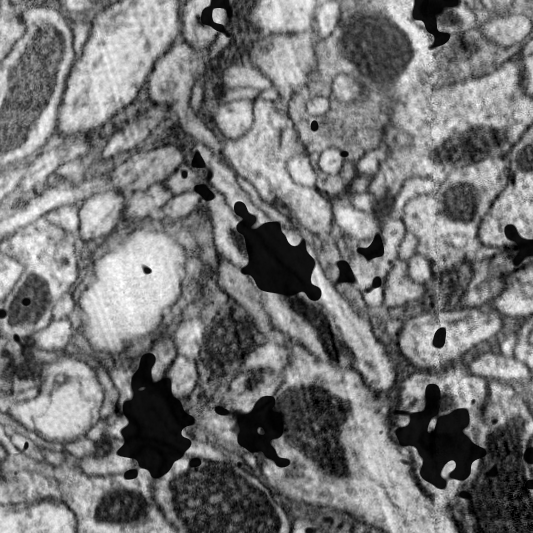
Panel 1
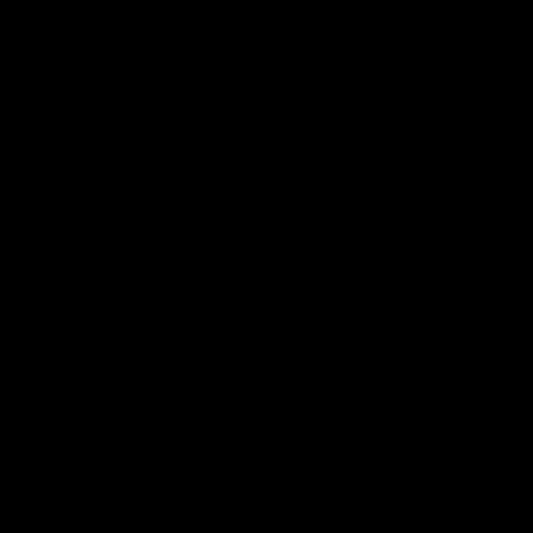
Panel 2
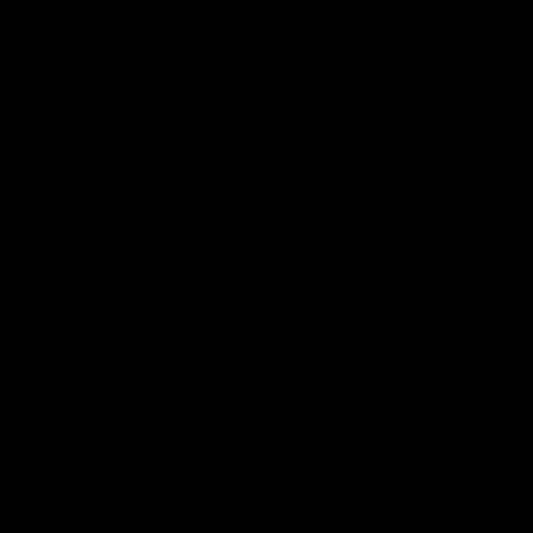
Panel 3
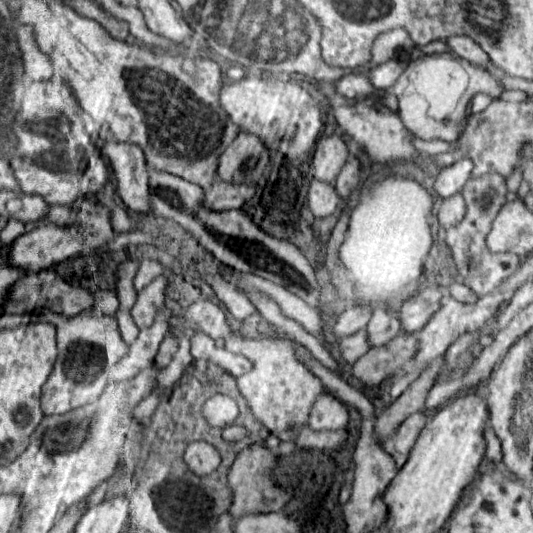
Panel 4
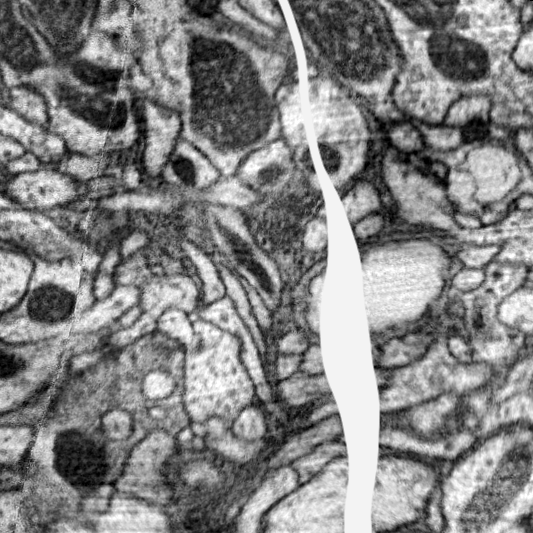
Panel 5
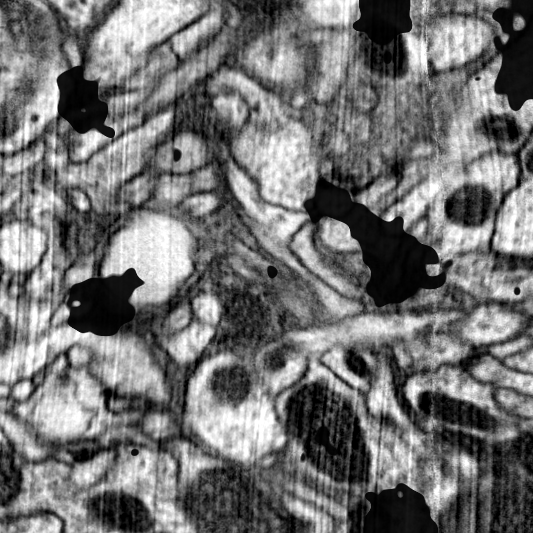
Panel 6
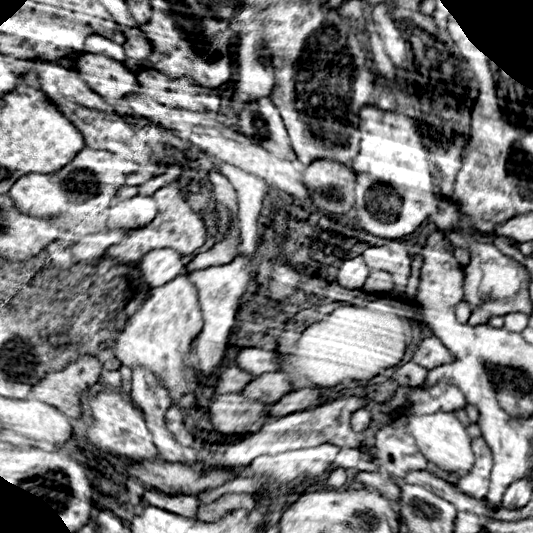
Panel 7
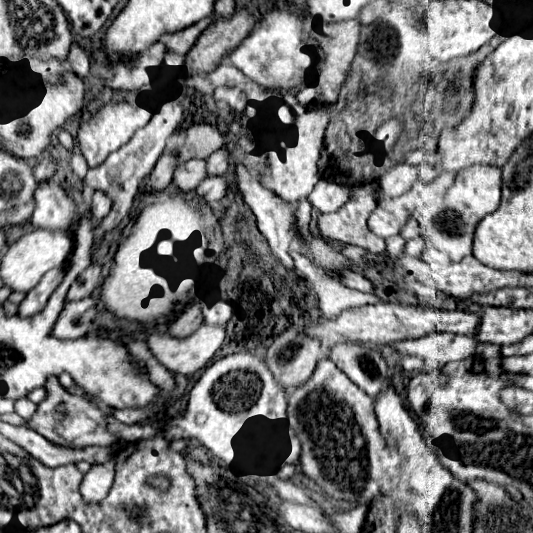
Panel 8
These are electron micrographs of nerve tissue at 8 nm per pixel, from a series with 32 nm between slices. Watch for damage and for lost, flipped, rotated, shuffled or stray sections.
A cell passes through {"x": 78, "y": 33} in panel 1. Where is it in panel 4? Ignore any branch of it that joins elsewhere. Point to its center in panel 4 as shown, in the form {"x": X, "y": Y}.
{"x": 493, "y": 453}

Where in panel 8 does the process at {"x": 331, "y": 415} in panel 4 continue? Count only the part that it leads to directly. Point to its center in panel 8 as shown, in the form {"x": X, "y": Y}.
{"x": 236, "y": 99}

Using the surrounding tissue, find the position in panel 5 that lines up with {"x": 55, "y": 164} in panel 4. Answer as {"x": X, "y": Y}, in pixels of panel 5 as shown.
{"x": 93, "y": 113}

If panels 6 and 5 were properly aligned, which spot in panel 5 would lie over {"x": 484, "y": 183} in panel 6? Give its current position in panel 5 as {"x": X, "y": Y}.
{"x": 31, "y": 322}

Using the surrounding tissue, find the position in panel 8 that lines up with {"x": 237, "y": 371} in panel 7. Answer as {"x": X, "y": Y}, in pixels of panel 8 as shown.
{"x": 214, "y": 174}

